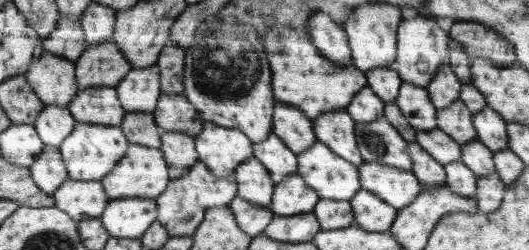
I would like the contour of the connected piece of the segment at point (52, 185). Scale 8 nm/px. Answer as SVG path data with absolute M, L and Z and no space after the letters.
M44 146L29 169L35 184L49 194L53 194L68 179L66 166L57 147Z

